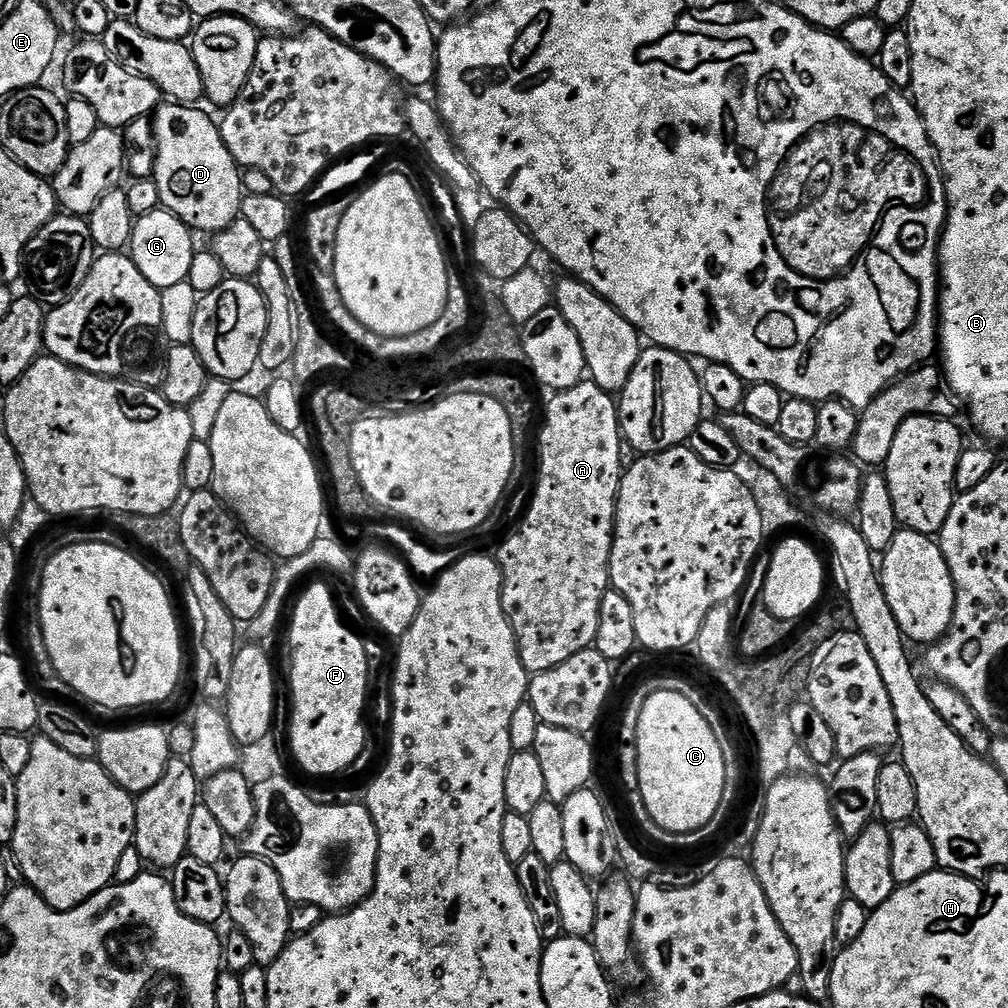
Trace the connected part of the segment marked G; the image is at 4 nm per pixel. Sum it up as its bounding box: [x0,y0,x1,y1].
[130,206,198,290]

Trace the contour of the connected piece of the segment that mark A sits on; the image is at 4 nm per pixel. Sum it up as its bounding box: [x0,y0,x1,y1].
[498,382,624,674]

